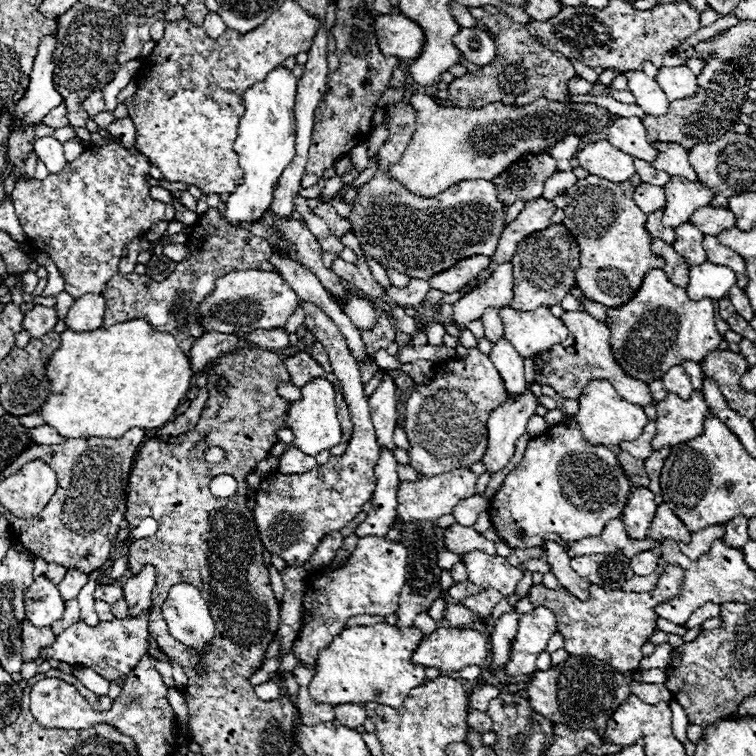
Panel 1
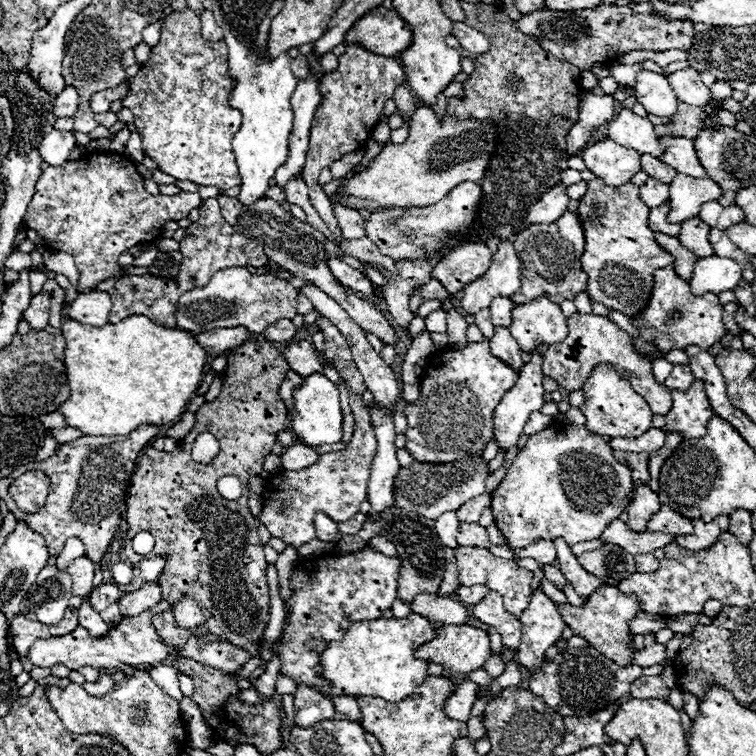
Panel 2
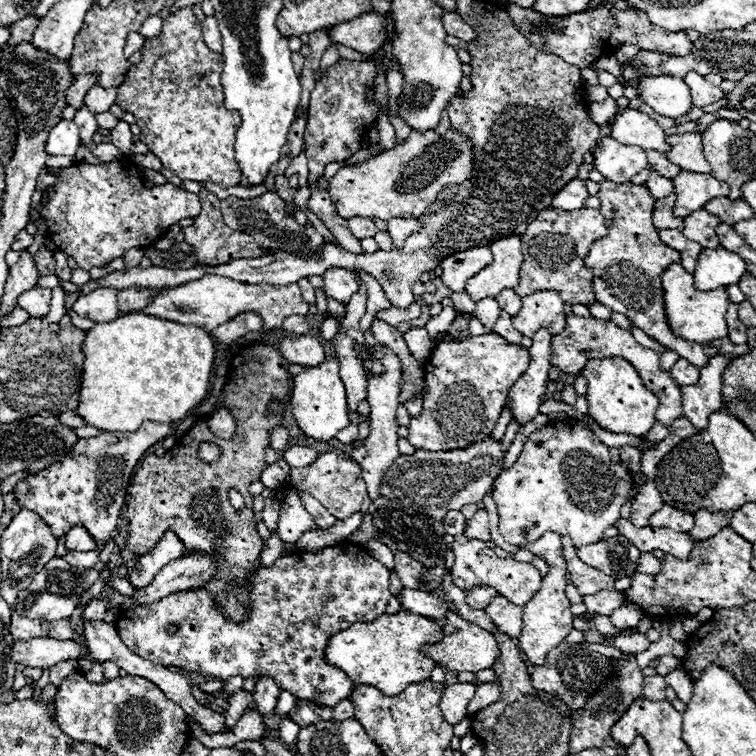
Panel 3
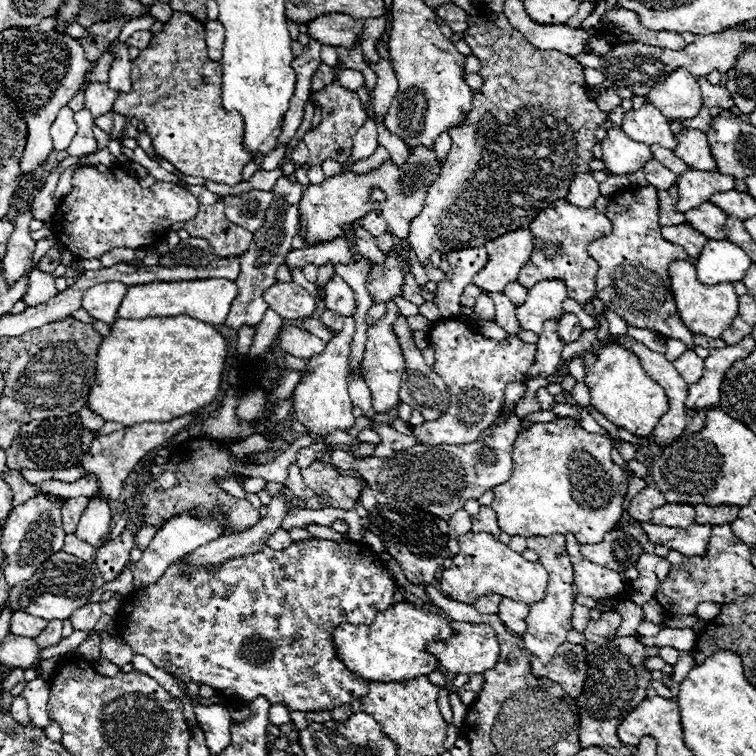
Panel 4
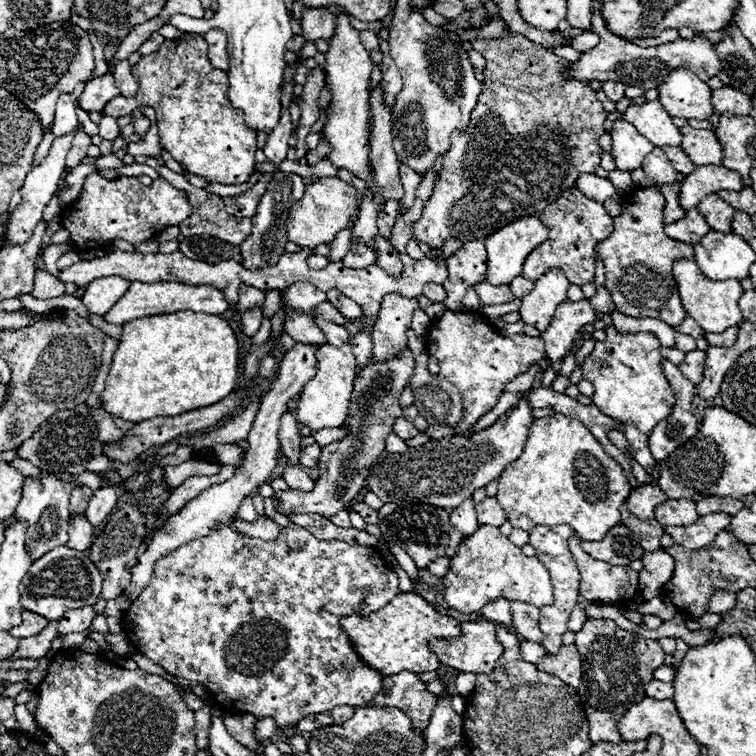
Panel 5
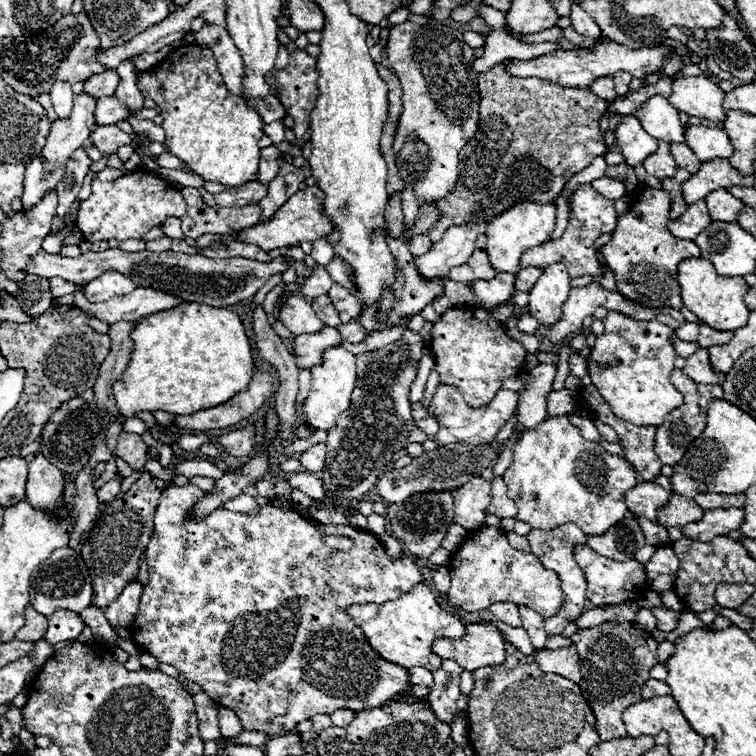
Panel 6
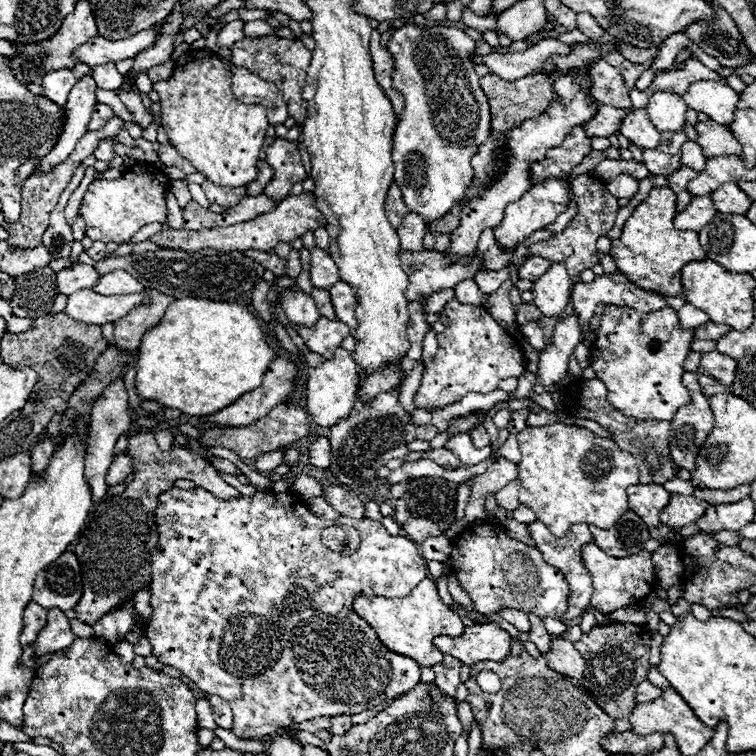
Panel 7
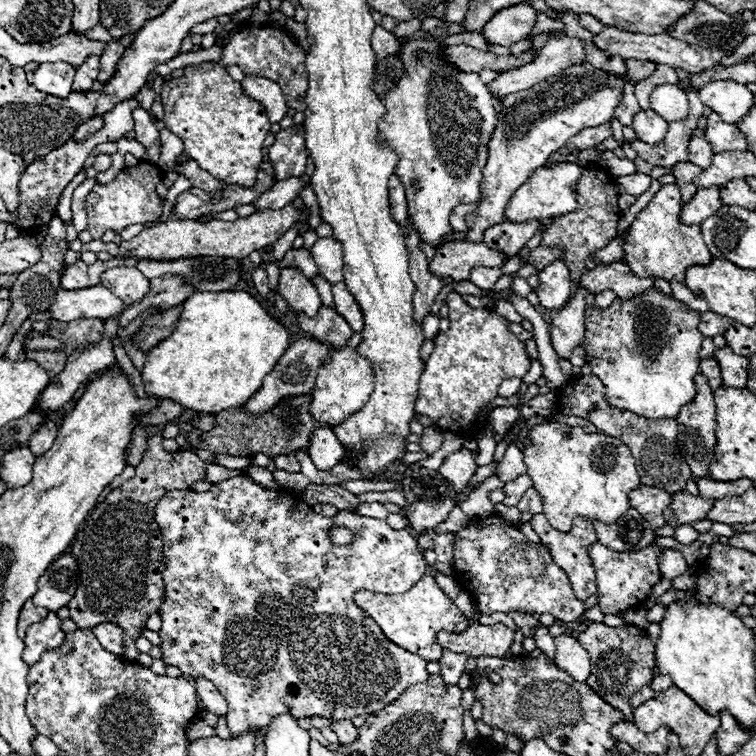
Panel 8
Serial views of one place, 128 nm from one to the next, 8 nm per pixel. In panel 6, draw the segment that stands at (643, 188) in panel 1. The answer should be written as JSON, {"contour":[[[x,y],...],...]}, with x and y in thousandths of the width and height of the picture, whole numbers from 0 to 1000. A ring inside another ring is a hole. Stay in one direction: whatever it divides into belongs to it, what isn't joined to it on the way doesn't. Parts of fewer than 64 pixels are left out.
{"contour":[[[873,188],[870,190],[870,201],[860,204],[852,214],[852,222],[860,233],[868,233],[868,235],[889,235],[897,225],[889,204],[886,204],[886,190],[884,188]]]}

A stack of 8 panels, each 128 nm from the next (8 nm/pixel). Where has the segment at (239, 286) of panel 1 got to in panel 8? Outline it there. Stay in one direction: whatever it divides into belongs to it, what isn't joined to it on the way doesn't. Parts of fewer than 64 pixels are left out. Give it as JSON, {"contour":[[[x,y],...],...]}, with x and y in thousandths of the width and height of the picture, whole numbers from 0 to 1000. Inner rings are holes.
{"contour":[[[434,312],[434,315],[423,315],[418,317],[418,323],[413,325],[413,339],[415,339],[415,347],[421,352],[421,360],[437,373],[437,376],[444,376],[444,373],[452,373],[455,370],[455,331],[452,331],[452,323]],[[119,378],[106,384],[77,384],[71,402],[63,407],[71,423],[95,426],[101,421],[132,421],[159,415],[164,407],[161,397],[153,394],[138,378]]]}

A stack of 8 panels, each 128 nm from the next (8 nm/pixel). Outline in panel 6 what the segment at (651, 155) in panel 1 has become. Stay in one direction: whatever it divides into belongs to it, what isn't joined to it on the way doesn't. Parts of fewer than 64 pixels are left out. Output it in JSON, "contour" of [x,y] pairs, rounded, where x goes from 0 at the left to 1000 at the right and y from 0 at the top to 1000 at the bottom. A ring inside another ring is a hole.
{"contour":[[[878,127],[857,130],[847,146],[839,148],[847,164],[868,185],[886,185],[889,190],[905,188],[905,167],[897,156],[897,146]]]}

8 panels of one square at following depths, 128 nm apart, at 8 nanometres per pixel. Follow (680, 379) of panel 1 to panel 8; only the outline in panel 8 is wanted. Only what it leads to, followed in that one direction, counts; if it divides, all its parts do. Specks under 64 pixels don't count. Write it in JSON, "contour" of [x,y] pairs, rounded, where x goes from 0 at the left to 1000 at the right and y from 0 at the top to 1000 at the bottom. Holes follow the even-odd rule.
{"contour":[[[950,460],[944,466],[944,474],[952,481],[955,489],[955,503],[960,511],[968,513],[987,513],[989,505],[989,474],[976,471],[968,466],[968,460]]]}

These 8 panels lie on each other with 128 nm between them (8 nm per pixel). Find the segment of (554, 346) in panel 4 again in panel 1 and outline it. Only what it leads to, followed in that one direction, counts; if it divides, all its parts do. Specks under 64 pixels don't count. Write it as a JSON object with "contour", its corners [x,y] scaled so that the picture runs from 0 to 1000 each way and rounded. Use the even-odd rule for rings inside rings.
{"contour":[[[698,508],[696,519],[688,524],[672,526],[664,537],[653,540],[646,550],[646,595],[638,606],[643,622],[659,624],[664,622],[677,601],[683,582],[696,571],[696,561],[704,548],[709,548],[712,526],[704,519],[704,508]]]}

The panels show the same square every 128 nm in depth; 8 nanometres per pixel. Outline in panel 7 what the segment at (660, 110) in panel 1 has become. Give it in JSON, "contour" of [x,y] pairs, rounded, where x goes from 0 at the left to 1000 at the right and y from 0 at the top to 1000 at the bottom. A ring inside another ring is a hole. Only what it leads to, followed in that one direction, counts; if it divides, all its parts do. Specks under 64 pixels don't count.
{"contour":[[[929,106],[910,116],[910,122],[905,124],[905,132],[910,143],[921,148],[931,148],[950,164],[963,167],[971,161],[971,148],[976,146],[974,140],[976,140],[979,124],[968,119],[963,111]]]}

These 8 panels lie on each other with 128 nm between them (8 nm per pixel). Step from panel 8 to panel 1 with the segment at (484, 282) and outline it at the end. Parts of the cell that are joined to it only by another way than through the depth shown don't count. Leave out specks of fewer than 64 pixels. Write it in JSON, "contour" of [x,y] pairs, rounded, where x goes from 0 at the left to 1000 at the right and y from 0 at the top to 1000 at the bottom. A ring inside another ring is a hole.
{"contour":[[[667,444],[651,458],[648,476],[667,500],[672,524],[693,519],[693,474],[685,471],[680,458]]]}

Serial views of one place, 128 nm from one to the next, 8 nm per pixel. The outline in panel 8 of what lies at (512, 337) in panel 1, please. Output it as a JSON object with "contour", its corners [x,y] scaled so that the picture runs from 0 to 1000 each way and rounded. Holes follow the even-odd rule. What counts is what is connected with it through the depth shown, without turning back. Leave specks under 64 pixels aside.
{"contour":[[[733,344],[712,362],[709,389],[714,402],[725,410],[741,410],[757,392],[757,365],[746,344]]]}

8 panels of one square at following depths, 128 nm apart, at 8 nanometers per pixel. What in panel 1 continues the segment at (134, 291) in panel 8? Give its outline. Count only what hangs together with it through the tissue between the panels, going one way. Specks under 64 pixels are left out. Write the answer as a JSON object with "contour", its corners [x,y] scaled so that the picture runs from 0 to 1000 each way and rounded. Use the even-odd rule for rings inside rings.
{"contour":[[[111,389],[98,397],[98,402],[90,410],[87,431],[98,434],[101,439],[116,439],[127,437],[138,426],[140,413],[140,397],[132,389]]]}

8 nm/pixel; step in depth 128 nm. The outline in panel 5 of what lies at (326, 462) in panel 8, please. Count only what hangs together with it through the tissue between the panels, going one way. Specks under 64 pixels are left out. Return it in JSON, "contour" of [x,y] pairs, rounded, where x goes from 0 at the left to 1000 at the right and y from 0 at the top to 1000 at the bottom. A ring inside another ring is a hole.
{"contour":[[[410,587],[397,598],[397,614],[402,619],[418,619],[421,606],[423,606],[423,590],[421,587]]]}

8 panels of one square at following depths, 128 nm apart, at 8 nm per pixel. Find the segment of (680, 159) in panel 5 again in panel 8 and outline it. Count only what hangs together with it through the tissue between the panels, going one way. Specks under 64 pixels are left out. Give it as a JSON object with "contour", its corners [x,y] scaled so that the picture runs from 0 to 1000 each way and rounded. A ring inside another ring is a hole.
{"contour":[[[915,183],[910,190],[910,206],[915,217],[923,217],[926,222],[937,222],[942,217],[942,196],[934,183]]]}

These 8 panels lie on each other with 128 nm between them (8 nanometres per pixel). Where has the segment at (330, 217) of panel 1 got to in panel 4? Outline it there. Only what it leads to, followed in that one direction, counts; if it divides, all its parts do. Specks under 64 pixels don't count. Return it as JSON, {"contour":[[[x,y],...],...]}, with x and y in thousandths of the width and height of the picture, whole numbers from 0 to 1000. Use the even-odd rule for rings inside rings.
{"contour":[[[503,278],[487,280],[479,291],[474,291],[474,296],[476,296],[479,302],[489,304],[489,307],[492,307],[492,312],[505,312],[505,310],[511,307],[511,302],[513,302],[513,294],[508,291],[508,286],[505,286],[505,280],[503,280]]]}

